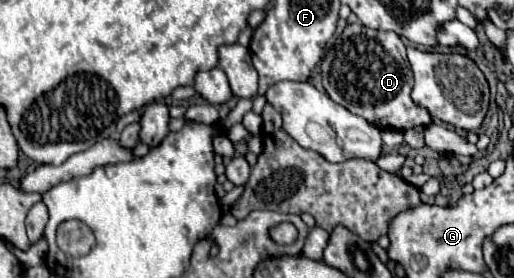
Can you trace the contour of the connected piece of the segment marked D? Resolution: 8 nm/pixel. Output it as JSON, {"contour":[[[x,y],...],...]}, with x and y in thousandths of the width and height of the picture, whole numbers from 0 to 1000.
{"contour":[[[677,86],[626,216],[626,302],[638,345],[693,417],[712,424],[739,468],[794,468],[833,453],[833,396],[809,381],[798,353],[802,252],[790,209],[790,165],[770,115],[739,115],[704,86]]]}

